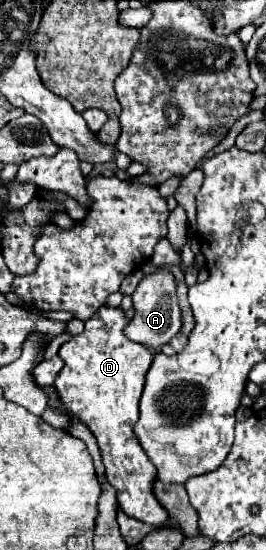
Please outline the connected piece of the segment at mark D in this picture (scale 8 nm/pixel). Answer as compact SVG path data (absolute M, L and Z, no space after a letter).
M103 306L95 318L97 320L91 318L85 322L83 334L73 336L59 348L59 358L65 366L53 386L63 408L75 414L93 432L105 464L105 478L117 490L121 510L135 520L163 524L169 514L151 492L157 472L133 434L133 424L139 418L139 398L145 374L157 352L123 334L125 326L131 322L123 308Z

